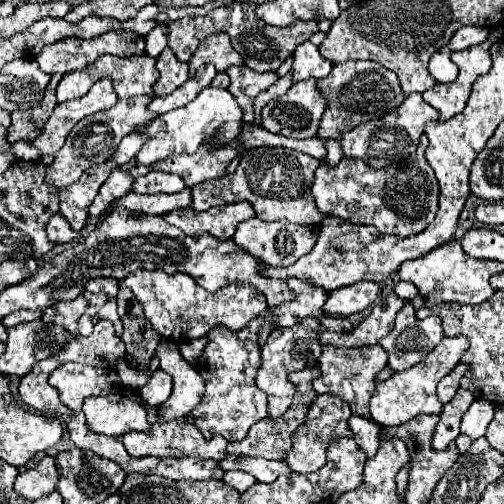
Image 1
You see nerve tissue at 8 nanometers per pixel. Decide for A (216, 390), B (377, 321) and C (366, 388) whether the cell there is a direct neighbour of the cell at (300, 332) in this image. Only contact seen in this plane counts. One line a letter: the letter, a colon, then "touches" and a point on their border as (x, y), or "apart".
A: touches (257, 386)
B: touches (331, 331)
C: touches (319, 356)

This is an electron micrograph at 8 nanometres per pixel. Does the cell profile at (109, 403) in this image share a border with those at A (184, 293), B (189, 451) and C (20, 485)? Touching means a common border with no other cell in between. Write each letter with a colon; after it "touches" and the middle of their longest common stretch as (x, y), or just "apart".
A: apart
B: touches (140, 431)
C: apart

